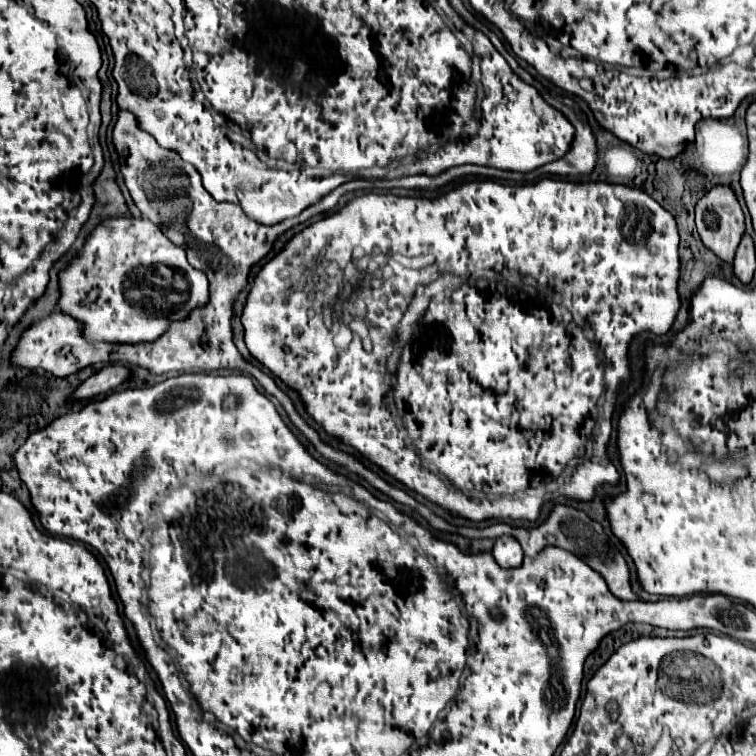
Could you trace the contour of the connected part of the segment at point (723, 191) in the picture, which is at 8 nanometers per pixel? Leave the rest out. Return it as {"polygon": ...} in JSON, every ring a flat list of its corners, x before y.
{"polygon":[[715,185,707,195,703,195,697,201,695,213,697,213,697,231,701,235,701,241,711,251,715,251,723,261,731,263,733,255,735,255,735,249,737,249,739,241,741,241,741,235,745,231,743,211,739,207,739,201,737,201,733,189,729,185]]}

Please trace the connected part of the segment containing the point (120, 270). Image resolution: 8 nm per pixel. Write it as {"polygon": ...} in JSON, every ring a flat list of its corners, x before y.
{"polygon":[[109,219,97,227,79,255,71,265,61,271,61,299,59,309,83,323,85,337,93,341,119,341,119,343,141,343,155,341,173,319,183,319,191,309,201,307,209,301,209,283,205,273,193,269,185,259,185,251,173,245,161,229,147,219]]}

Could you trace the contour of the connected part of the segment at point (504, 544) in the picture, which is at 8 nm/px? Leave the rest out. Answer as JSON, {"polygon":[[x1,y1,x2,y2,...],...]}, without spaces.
{"polygon":[[503,535,493,545,493,557,505,569,519,567,521,561,523,561,523,549,521,549,521,545,519,545,519,541,515,537]]}

